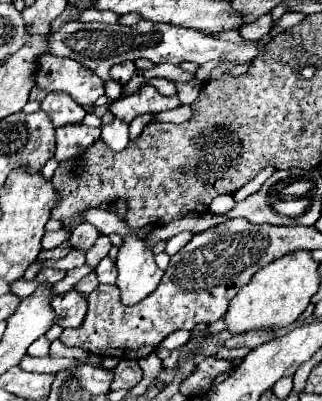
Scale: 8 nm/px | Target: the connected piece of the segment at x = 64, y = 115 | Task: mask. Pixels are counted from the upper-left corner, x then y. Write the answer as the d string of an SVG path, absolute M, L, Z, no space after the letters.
M50 92L42 102L42 110L50 116L54 128L82 124L86 116L86 110L78 106L72 98L68 98L68 94L64 92Z

